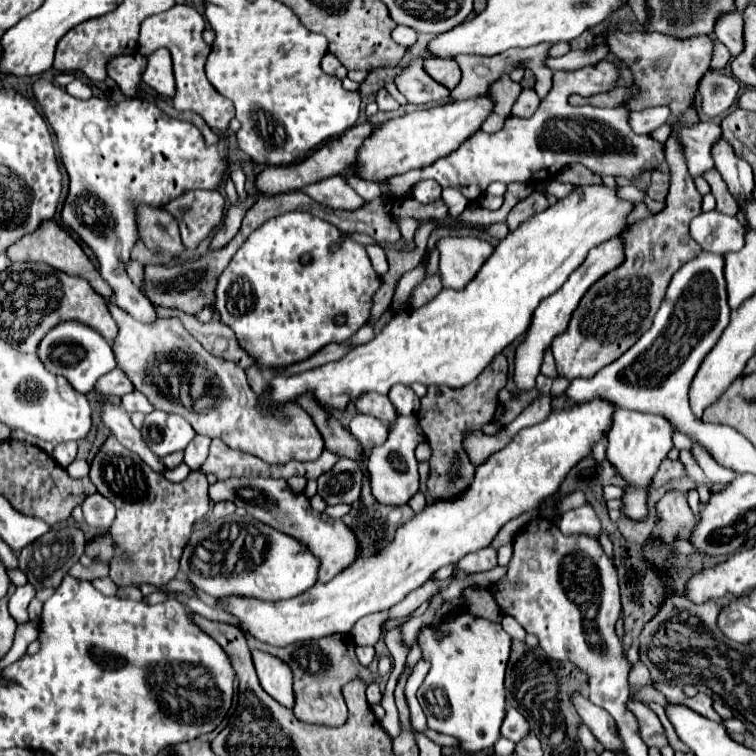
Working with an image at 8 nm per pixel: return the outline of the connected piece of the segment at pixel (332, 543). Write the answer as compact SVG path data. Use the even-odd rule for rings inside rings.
M232 477L224 481L216 481L208 489L210 501L232 501L236 507L244 507L254 519L274 527L276 531L282 531L304 545L322 561L318 571L318 583L326 583L336 573L344 571L352 561L358 557L358 541L354 533L342 523L328 519L322 513L316 513L308 505L306 495L294 495L284 479L262 479L262 477Z

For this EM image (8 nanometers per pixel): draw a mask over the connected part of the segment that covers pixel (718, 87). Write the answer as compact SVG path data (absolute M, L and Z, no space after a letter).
M708 69L698 85L700 111L706 117L718 117L728 111L738 99L740 83L728 73L718 69Z

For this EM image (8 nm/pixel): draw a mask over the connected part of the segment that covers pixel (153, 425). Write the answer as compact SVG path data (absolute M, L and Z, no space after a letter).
M154 411L152 415L146 417L142 425L142 437L144 443L156 453L156 457L164 459L166 455L174 451L186 449L186 445L194 439L196 431L184 417L180 415L170 415L164 411Z

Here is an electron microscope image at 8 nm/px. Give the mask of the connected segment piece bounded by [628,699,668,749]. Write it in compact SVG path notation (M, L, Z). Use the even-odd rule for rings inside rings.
M630 699L630 701L628 701L628 709L632 709L636 721L640 721L640 737L644 737L644 743L646 743L648 747L658 747L658 749L662 749L664 745L668 745L664 727L662 727L662 723L658 721L656 713L652 713L652 709L648 709L648 705Z

